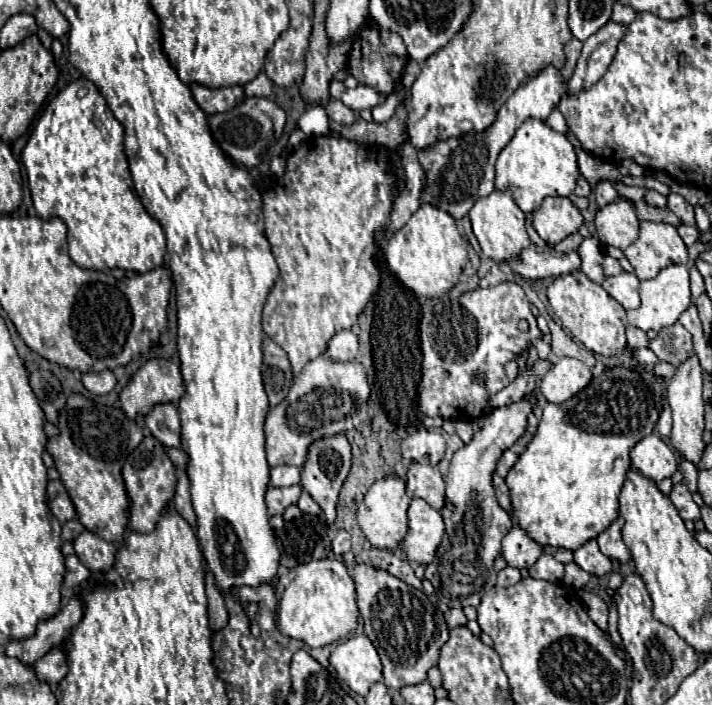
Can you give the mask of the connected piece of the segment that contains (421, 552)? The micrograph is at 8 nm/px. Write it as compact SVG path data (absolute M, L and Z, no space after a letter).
M413 499L409 505L409 531L403 539L407 561L429 565L445 533L443 517L423 499Z

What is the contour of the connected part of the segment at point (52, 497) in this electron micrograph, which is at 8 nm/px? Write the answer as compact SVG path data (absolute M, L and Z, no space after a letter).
M49 481L49 485L47 485L47 499L49 499L49 507L51 507L53 515L61 523L77 517L75 507L73 507L73 503L69 499L69 493L67 493L67 489L65 489L65 485L61 481Z

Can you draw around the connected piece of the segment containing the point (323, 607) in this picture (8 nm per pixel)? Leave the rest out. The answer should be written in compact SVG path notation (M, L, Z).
M319 559L297 565L279 575L277 585L277 627L283 635L303 641L309 647L323 647L347 637L357 627L359 607L355 583L339 559Z

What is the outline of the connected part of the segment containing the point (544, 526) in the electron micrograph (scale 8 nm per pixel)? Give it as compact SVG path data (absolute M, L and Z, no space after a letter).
M641 365L641 375L635 367L611 367L597 373L591 381L589 395L589 419L583 419L583 407L587 395L575 395L579 401L565 401L561 405L547 403L539 421L537 433L527 449L519 455L519 461L507 475L507 485L513 499L515 525L523 527L541 545L565 547L569 551L579 549L589 539L603 533L619 515L619 493L627 471L631 469L629 451L635 443L655 431L659 413L665 403L665 379L653 373L653 367Z

